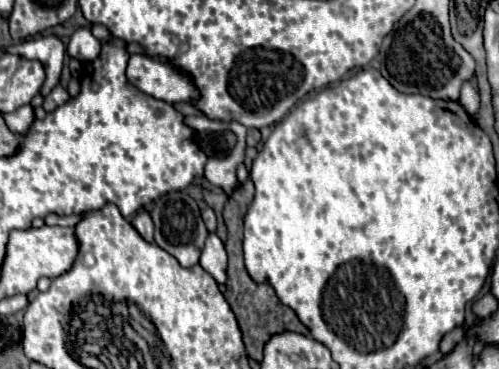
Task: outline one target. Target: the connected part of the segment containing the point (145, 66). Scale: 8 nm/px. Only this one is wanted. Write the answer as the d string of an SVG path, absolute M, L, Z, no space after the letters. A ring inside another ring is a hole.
M129 55L127 61L127 79L131 85L141 89L145 95L163 101L191 101L197 99L197 89L193 87L191 79L179 73L169 63L161 63L149 59L145 55Z

